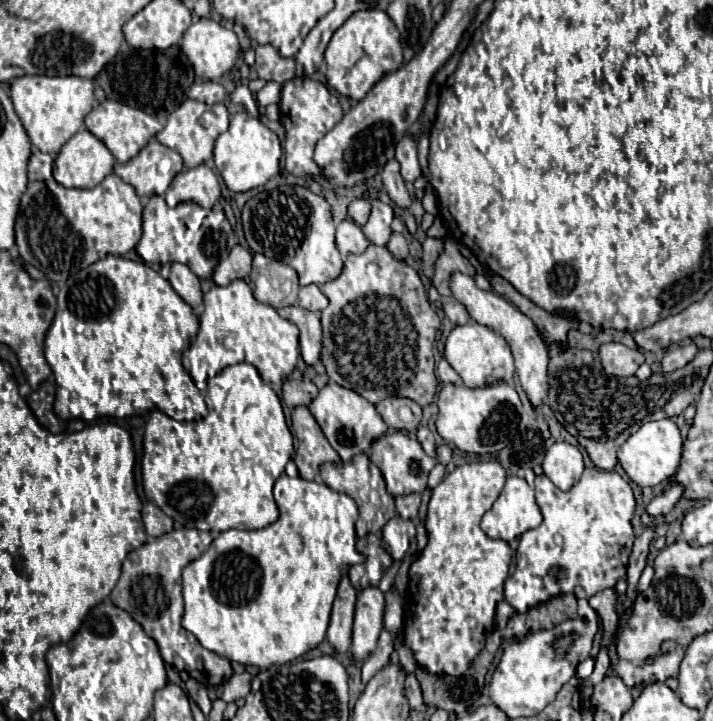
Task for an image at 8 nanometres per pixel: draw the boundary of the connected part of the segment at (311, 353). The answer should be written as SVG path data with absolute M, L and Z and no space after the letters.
M290 306L278 310L278 314L300 330L300 352L306 362L306 366L314 366L320 360L320 348L322 348L322 326L320 326L320 314L304 310L300 306Z

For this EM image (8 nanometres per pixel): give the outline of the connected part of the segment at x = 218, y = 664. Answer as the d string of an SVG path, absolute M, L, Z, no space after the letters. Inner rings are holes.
M184 528L184 530L172 530L168 536L160 536L156 540L148 538L144 546L134 550L124 566L122 576L116 584L116 588L110 594L110 600L126 610L148 636L152 636L158 642L160 654L166 664L176 668L179 672L186 671L194 680L198 680L204 686L220 686L224 684L232 674L232 664L206 650L194 634L182 628L182 568L196 560L206 550L200 532L196 528ZM185 666L185 668L184 668Z

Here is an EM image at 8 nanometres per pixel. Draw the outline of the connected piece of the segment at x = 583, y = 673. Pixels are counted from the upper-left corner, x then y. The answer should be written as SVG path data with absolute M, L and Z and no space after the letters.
M589 657L579 663L576 668L576 676L579 680L584 680L592 674L595 666L595 658Z

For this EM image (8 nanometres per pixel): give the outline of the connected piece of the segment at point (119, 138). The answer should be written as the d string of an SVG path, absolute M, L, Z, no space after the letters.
M106 100L102 104L96 104L94 110L86 116L84 124L96 138L100 138L106 144L106 148L112 152L112 156L116 158L118 164L126 164L128 160L132 160L148 144L148 140L152 136L156 136L162 128L162 124L154 116L150 116L138 108L120 104L116 100Z

